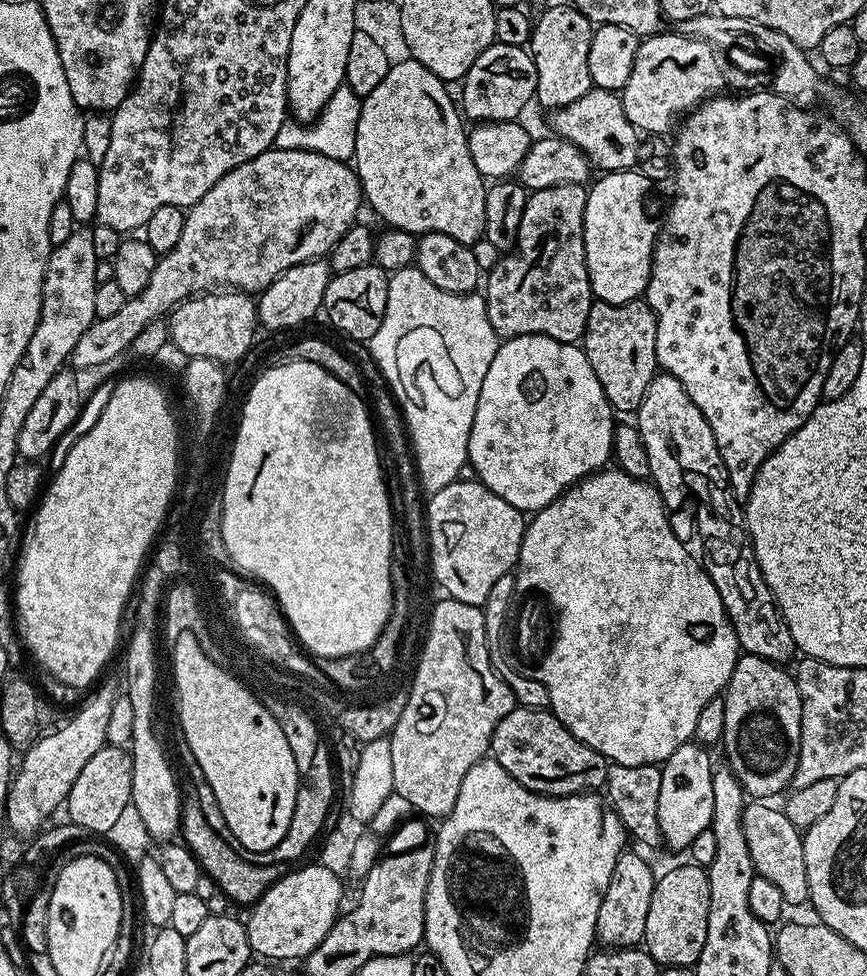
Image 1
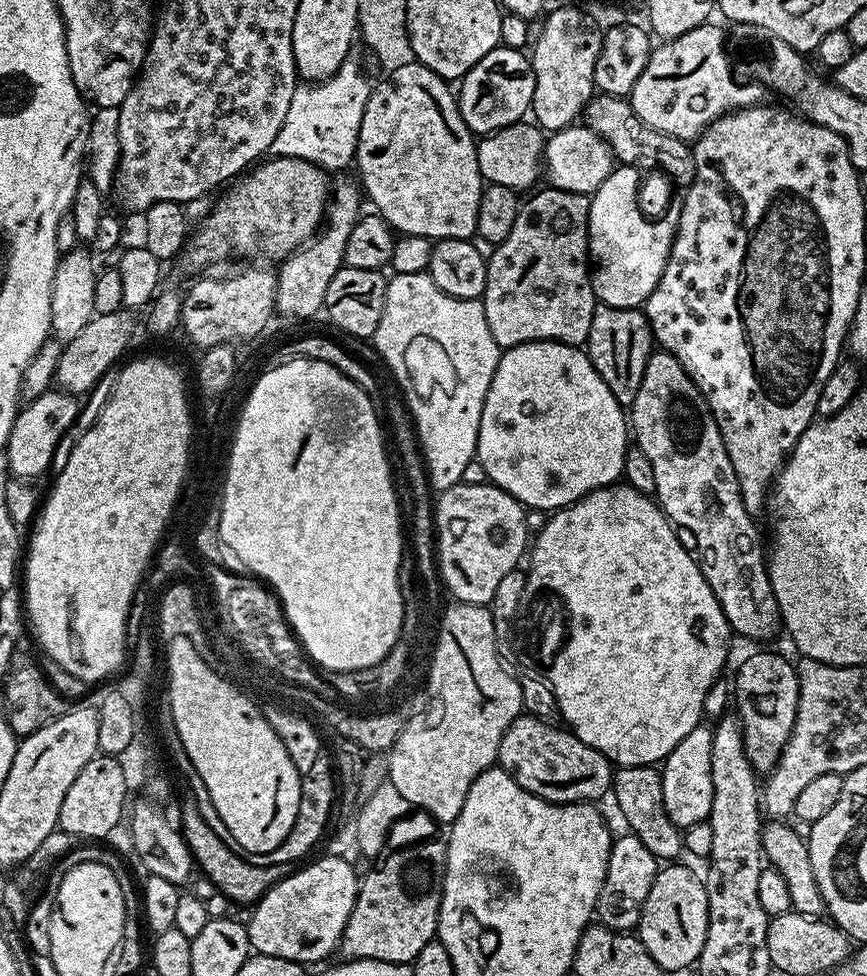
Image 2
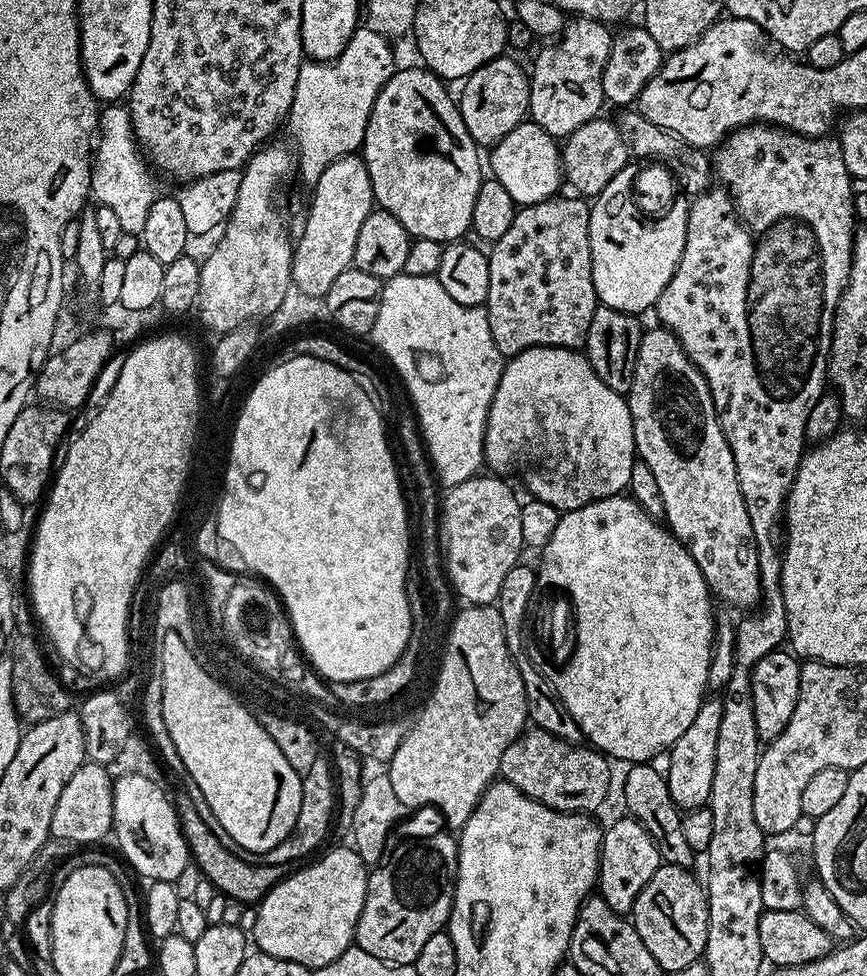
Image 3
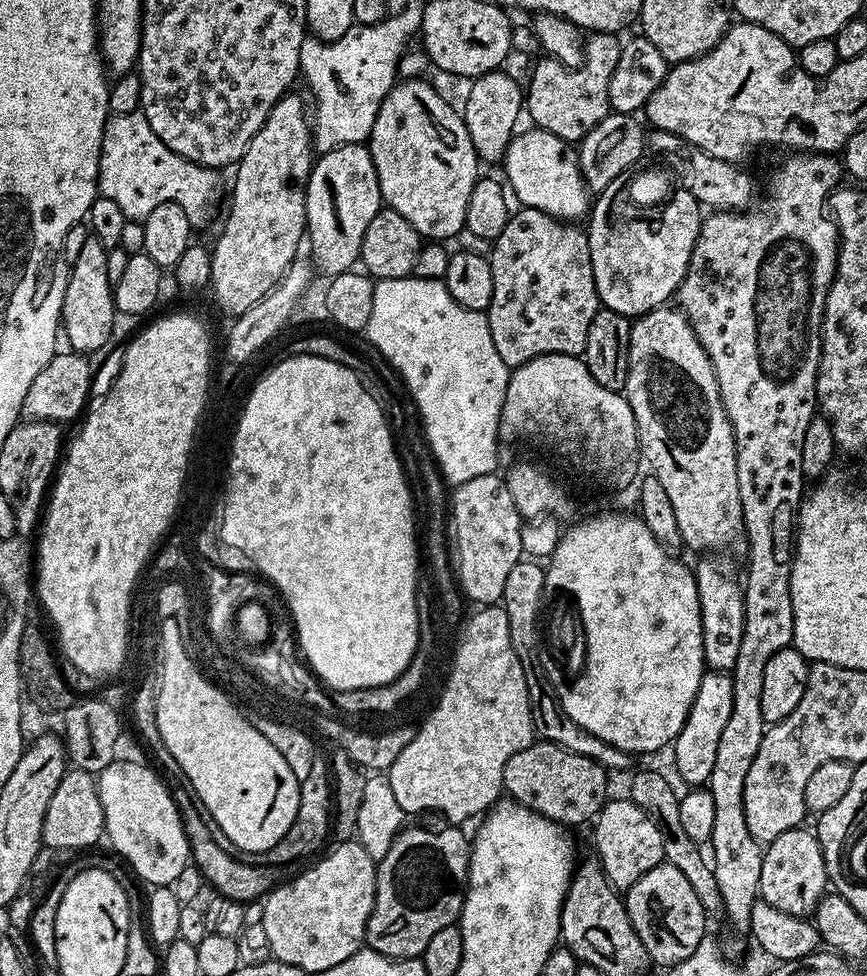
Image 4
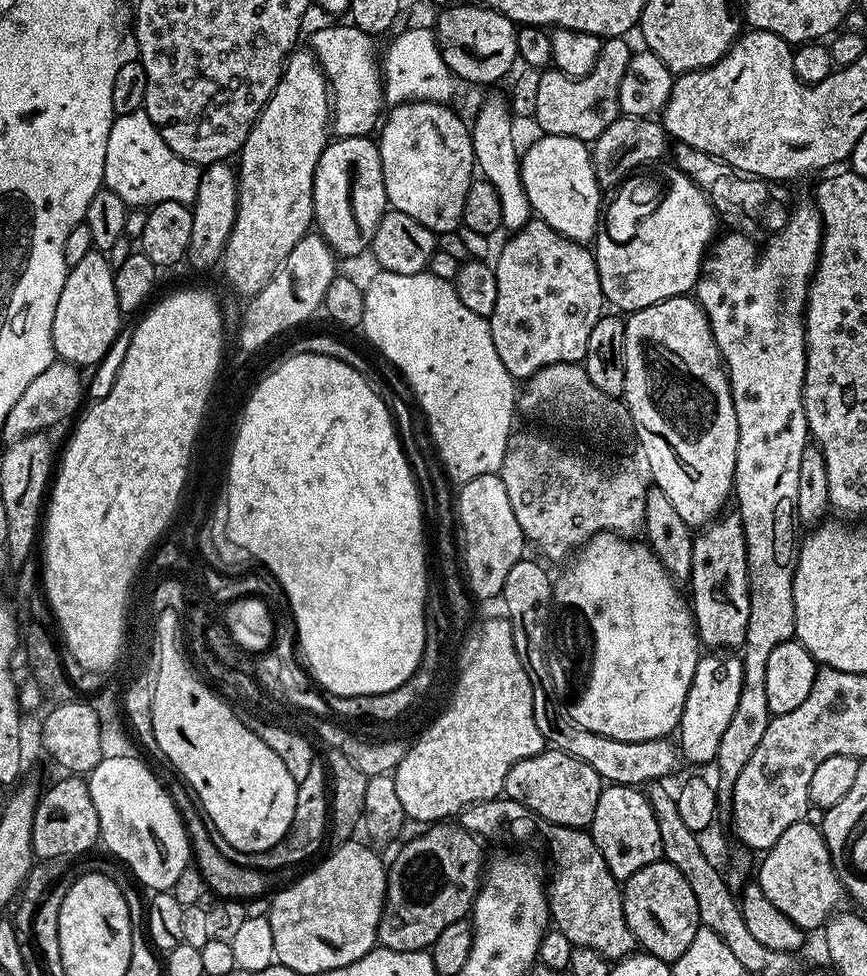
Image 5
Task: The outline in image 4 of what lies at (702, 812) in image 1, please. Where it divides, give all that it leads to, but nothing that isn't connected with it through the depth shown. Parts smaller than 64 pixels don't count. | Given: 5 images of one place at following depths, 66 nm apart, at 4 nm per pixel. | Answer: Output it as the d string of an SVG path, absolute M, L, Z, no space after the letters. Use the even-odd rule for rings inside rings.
M705 671L698 686L698 694L690 706L690 714L671 745L670 753L676 759L676 772L688 786L707 785L714 770L714 754L718 754L718 738L730 718L730 706L734 706L734 686L728 672Z

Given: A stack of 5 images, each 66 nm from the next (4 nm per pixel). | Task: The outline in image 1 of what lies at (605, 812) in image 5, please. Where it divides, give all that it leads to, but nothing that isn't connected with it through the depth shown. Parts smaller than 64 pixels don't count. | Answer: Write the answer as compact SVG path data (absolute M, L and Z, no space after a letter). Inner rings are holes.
M621 852L618 862L614 862L614 874L610 874L610 886L606 886L606 894L602 898L602 906L598 906L598 922L596 923L596 940L605 949L635 948L646 934L646 910L650 910L650 898L656 885L657 877L652 876L652 868L636 852Z

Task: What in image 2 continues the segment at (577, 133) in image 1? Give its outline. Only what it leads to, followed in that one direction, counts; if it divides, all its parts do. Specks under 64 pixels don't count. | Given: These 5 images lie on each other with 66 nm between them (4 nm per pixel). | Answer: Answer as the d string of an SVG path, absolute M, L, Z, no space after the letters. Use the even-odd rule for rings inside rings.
M593 95L590 103L584 108L582 120L586 127L594 130L594 134L601 136L612 147L613 157L621 165L635 166L640 170L659 170L661 173L667 174L671 183L676 186L679 186L679 184L687 186L696 179L696 163L692 157L689 141L679 140L670 134L662 134L662 130L654 130L650 126L646 126L646 122L642 122L642 118L638 118L638 114L634 114L631 103L625 97Z

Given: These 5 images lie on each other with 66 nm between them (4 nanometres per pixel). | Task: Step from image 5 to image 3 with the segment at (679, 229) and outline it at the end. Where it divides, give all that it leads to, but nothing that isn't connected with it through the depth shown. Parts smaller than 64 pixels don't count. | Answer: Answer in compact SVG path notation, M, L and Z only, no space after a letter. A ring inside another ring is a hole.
M631 167L618 170L614 178L603 188L590 204L590 254L592 255L592 277L597 301L603 307L613 308L619 312L641 314L651 309L658 302L662 290L674 278L674 270L682 258L686 246L686 226L688 225L689 201L684 198L673 200L670 210L657 223L640 221L632 204L629 204L628 193L631 188Z

